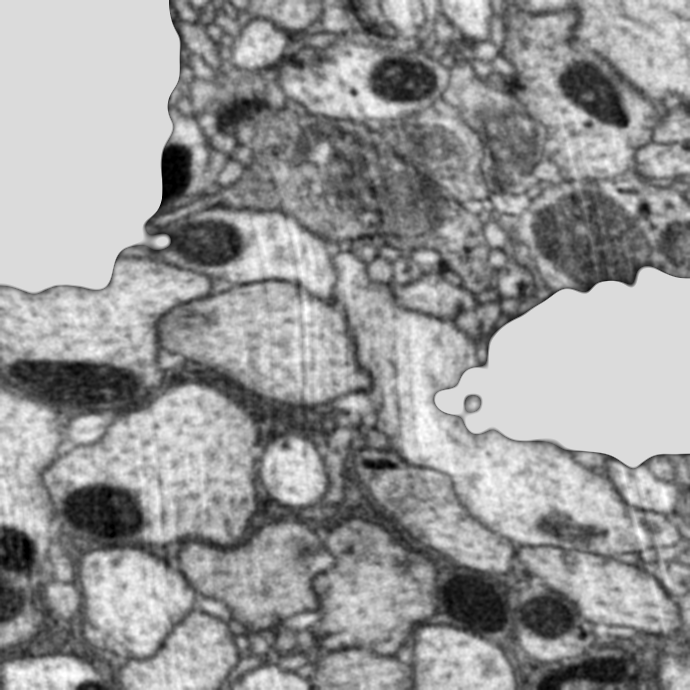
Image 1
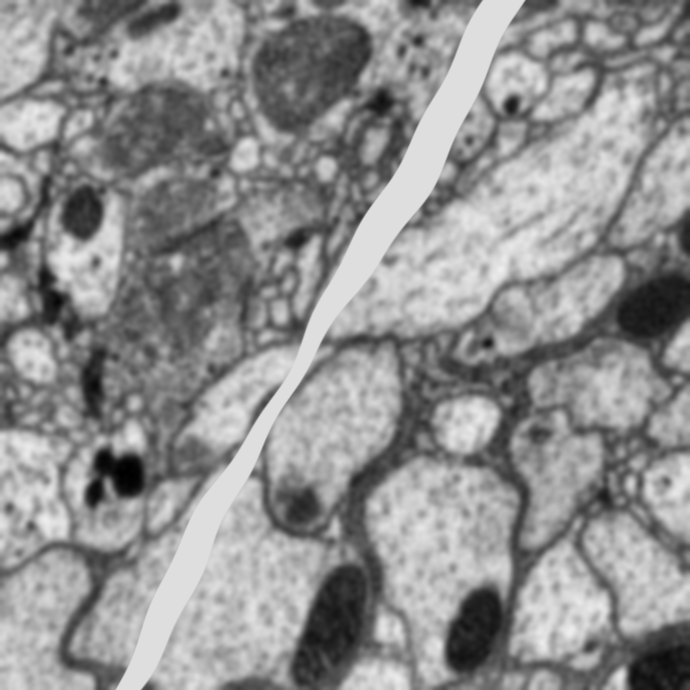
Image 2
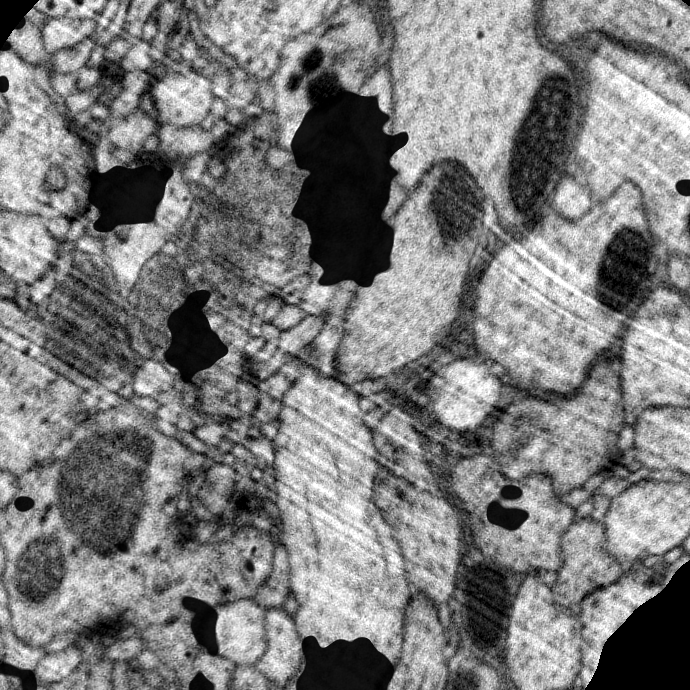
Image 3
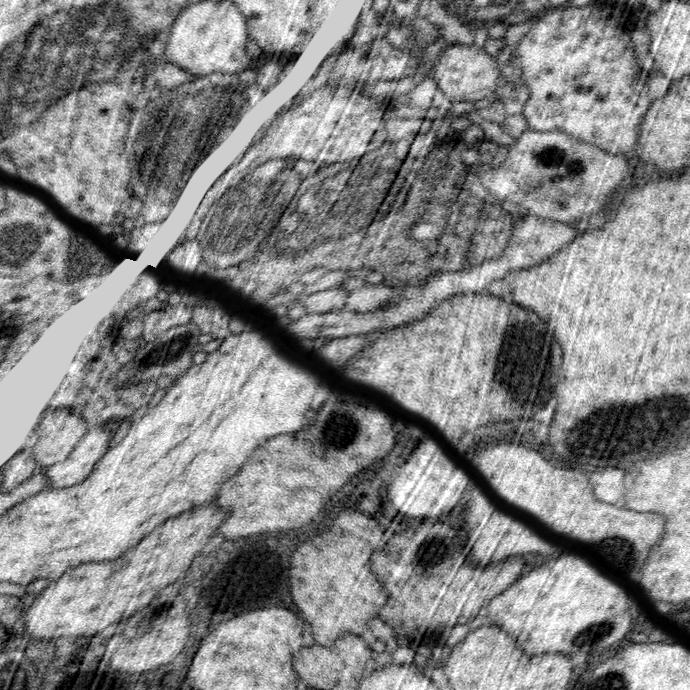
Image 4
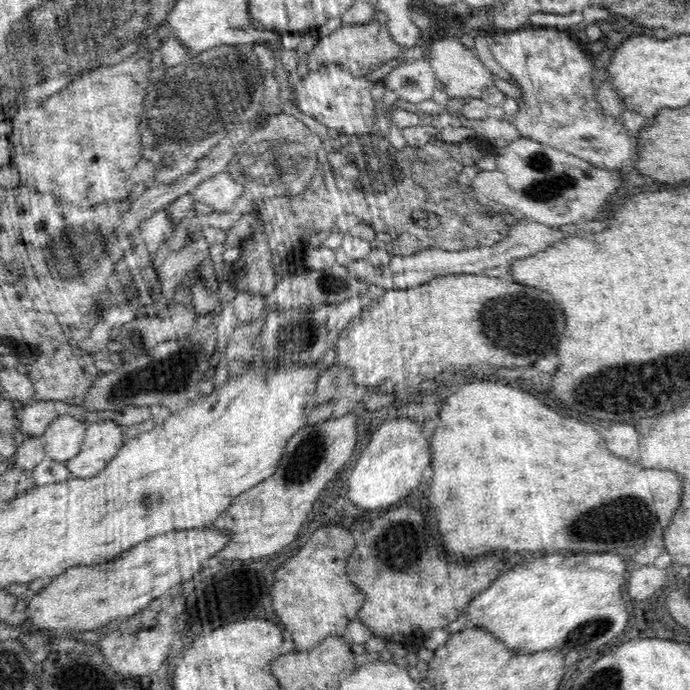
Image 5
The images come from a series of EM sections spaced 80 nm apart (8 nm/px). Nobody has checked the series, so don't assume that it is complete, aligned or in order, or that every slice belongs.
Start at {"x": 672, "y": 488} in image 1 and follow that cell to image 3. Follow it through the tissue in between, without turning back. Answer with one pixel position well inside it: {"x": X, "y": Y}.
{"x": 282, "y": 661}

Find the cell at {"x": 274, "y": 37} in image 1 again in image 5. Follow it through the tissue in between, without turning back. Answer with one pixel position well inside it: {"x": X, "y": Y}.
{"x": 458, "y": 72}

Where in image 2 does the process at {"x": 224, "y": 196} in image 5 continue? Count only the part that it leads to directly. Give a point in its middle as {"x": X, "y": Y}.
{"x": 245, "y": 156}

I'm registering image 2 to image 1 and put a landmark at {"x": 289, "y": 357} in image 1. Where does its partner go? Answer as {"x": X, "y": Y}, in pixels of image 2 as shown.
{"x": 353, "y": 413}

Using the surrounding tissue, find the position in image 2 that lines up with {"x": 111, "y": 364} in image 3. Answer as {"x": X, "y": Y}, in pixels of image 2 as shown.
{"x": 203, "y": 133}

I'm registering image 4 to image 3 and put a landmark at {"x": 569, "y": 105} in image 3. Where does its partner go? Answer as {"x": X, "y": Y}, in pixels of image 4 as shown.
{"x": 669, "y": 434}

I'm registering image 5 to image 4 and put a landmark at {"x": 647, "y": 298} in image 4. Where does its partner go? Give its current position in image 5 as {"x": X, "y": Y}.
{"x": 660, "y": 280}

